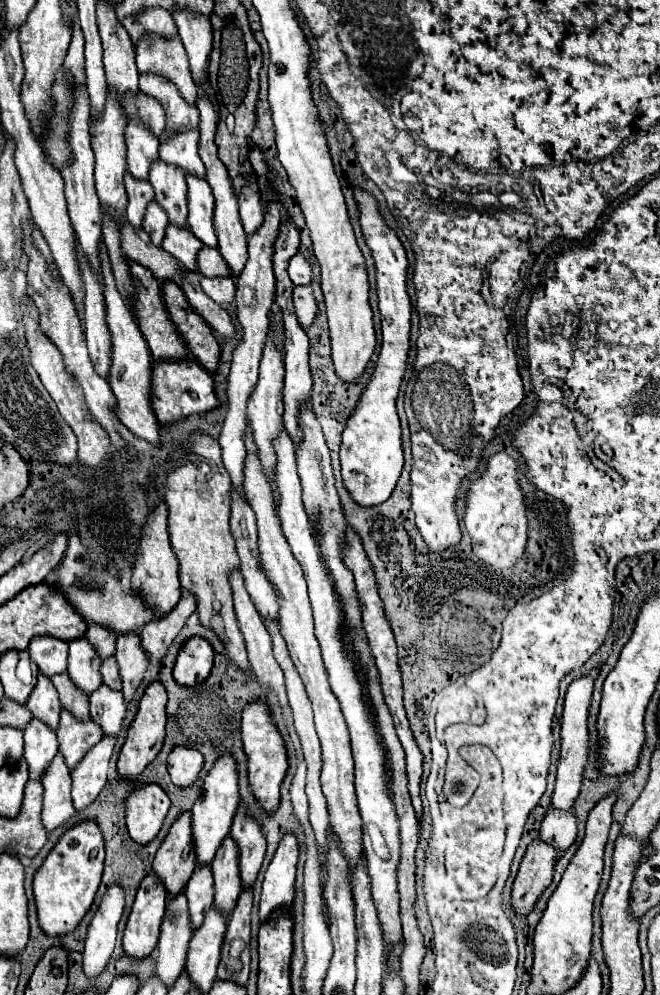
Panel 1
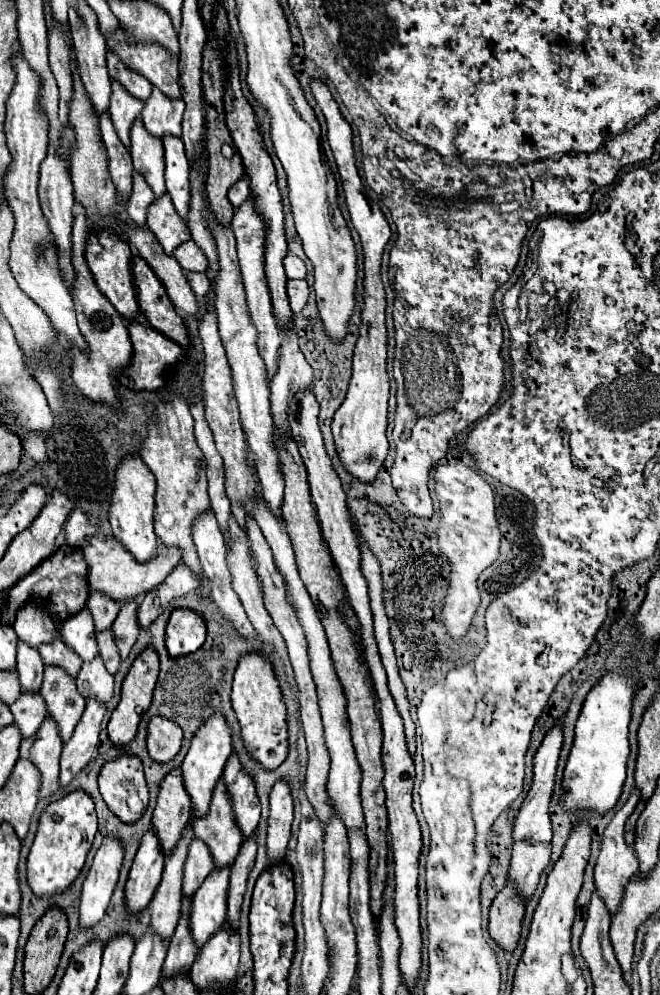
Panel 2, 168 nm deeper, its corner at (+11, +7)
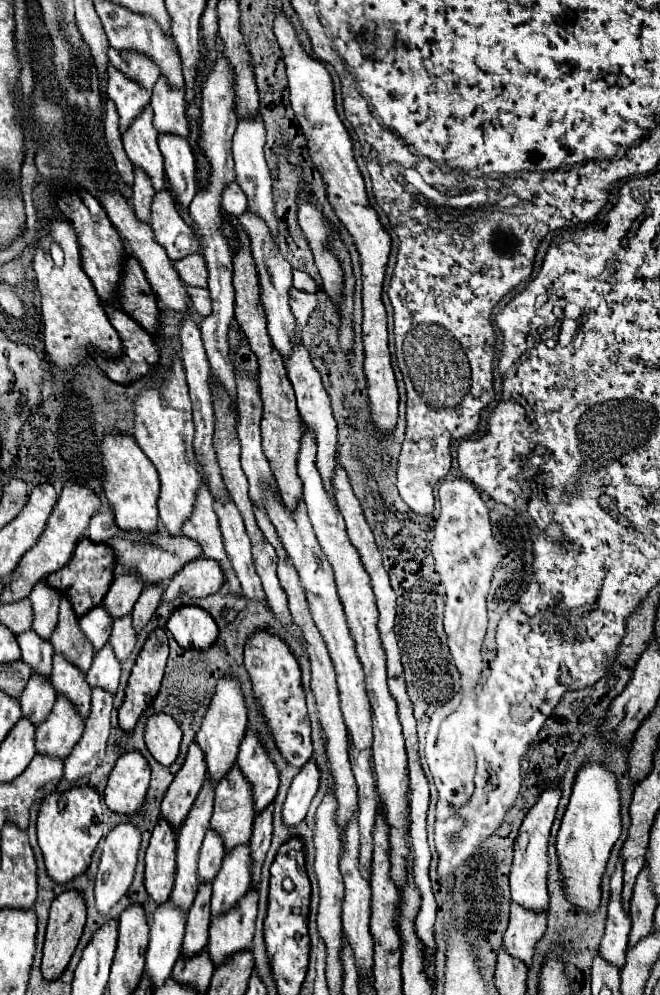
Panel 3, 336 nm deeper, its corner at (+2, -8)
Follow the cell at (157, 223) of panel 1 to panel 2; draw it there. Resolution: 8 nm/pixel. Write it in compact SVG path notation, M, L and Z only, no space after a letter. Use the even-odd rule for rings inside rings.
M135 171L133 173L133 191L127 199L127 215L131 217L131 221L139 227L145 227L145 215L147 215L147 207L151 205L151 201L155 199L153 191L149 189L149 185L145 183L145 179Z

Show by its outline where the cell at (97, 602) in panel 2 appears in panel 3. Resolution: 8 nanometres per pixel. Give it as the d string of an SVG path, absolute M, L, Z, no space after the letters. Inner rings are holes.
M116 570L116 578L114 578L108 594L104 596L102 606L106 608L106 612L110 614L112 620L116 620L118 616L126 616L132 612L142 588L144 586L138 582L136 576Z

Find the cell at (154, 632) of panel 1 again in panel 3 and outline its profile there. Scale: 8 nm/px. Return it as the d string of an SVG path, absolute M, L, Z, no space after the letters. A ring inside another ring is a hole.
M200 558L200 560L186 564L186 568L182 568L182 572L178 572L170 580L162 596L162 602L176 600L178 596L204 598L204 596L218 592L222 584L224 584L224 576L222 576L218 562Z

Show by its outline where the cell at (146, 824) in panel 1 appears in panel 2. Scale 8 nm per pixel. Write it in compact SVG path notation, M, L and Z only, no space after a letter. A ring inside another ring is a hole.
M131 753L119 755L115 761L107 761L99 773L99 791L103 801L107 803L107 807L121 817L121 821L137 821L141 817L141 813L131 813L127 807L127 789L123 787L123 781L131 781L137 791L139 797L143 801L143 805L147 807L149 801L149 791L147 791L147 783L143 777L143 765L137 757L133 757Z

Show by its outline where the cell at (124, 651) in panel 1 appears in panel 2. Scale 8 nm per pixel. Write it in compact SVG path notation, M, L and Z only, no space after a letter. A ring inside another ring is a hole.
M129 599L121 605L121 611L113 623L113 633L115 633L115 641L119 647L121 657L125 659L139 635L139 623L137 623L137 601Z

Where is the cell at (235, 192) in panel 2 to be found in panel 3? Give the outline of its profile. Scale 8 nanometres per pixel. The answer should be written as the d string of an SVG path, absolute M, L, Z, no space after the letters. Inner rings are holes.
M232 182L224 190L222 208L224 208L224 212L228 212L232 216L242 216L242 212L246 212L246 194L242 192L242 188L238 188L236 182Z

